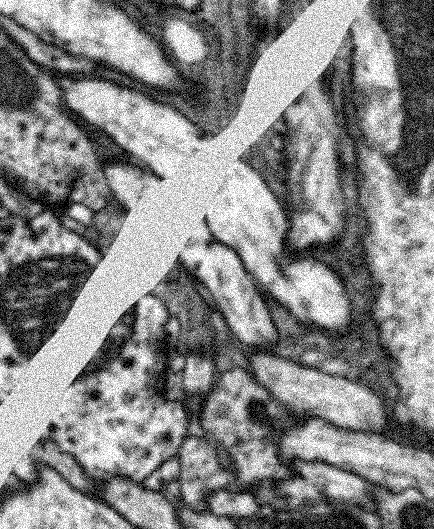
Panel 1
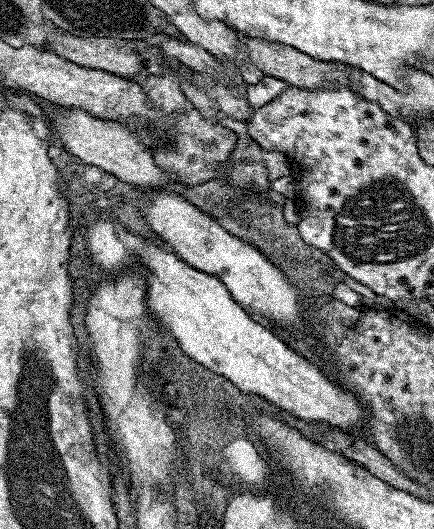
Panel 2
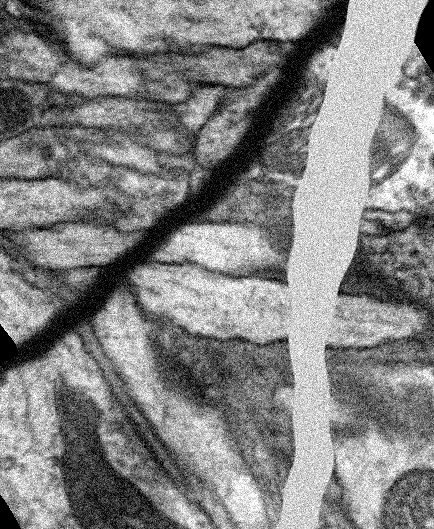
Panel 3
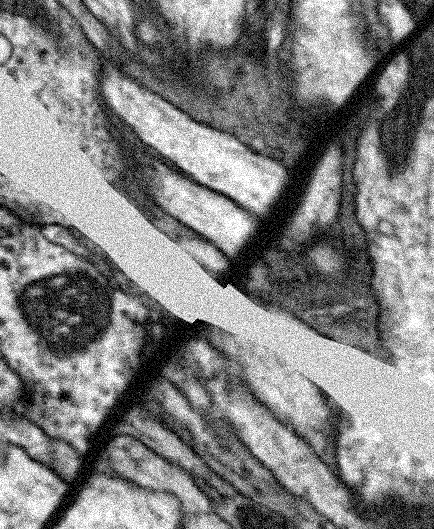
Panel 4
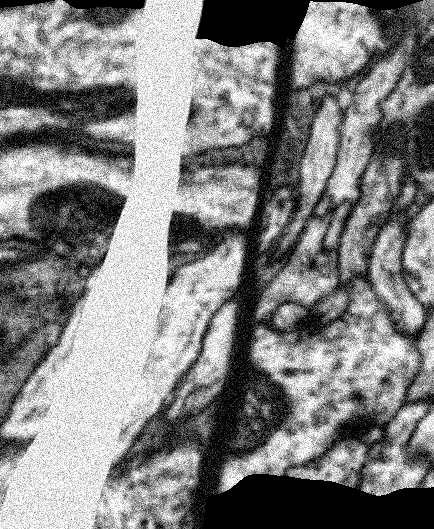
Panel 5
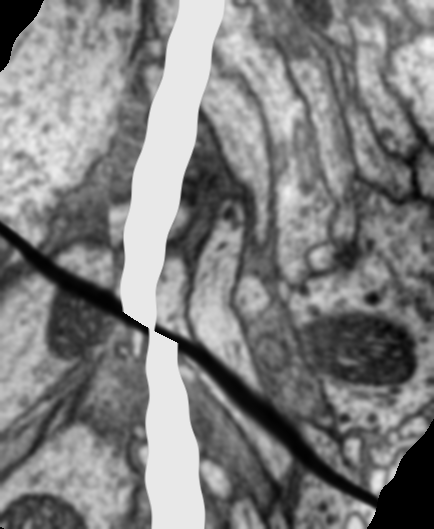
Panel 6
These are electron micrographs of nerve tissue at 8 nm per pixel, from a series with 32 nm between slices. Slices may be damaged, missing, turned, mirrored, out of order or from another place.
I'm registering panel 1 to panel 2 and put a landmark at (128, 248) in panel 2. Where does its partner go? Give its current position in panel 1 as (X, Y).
(289, 284)

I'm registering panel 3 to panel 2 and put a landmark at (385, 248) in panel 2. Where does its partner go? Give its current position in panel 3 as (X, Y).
(374, 163)

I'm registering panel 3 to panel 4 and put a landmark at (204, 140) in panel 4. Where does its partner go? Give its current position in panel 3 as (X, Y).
(275, 324)

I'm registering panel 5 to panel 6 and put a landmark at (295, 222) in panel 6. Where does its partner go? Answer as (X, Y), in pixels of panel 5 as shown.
(302, 267)

